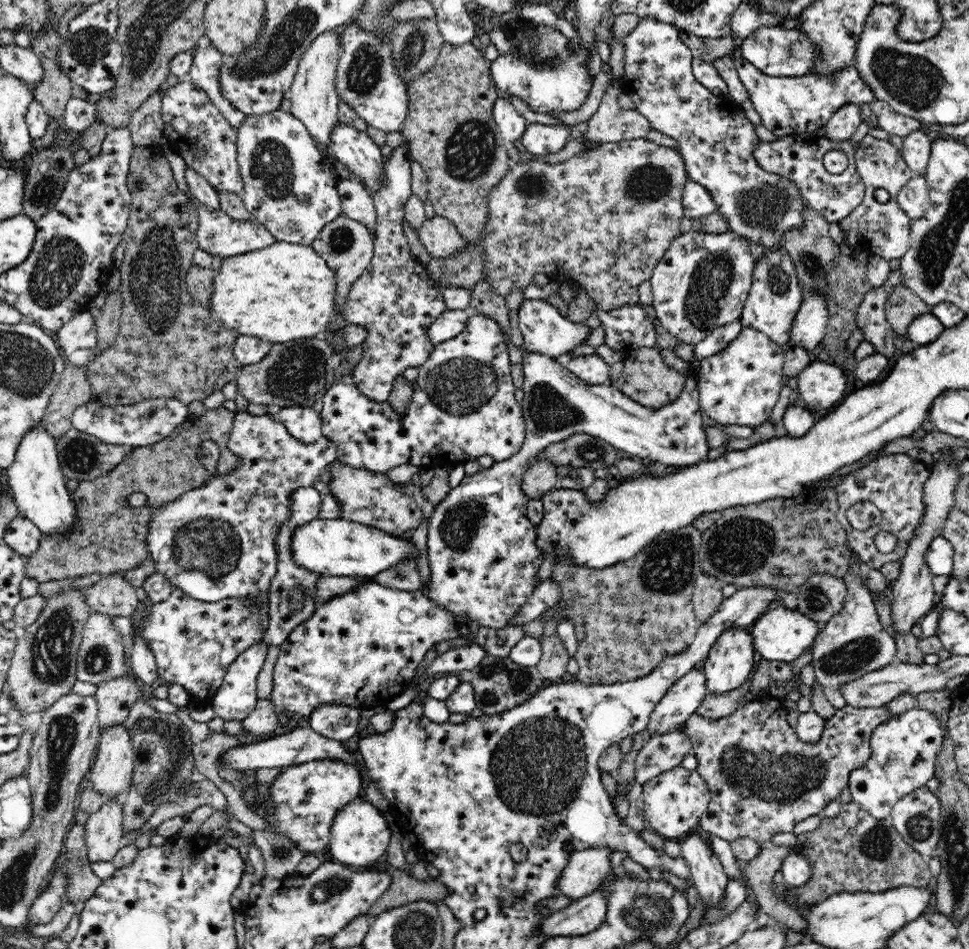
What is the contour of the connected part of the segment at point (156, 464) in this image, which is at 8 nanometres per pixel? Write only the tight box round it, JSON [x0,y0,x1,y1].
[25,407,241,584]

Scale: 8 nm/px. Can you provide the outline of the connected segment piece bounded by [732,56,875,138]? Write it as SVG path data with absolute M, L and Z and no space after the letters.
M732 56L732 60L742 85L750 95L749 99L756 113L760 115L761 123L776 137L814 132L825 126L828 120L846 104L854 103L860 106L875 100L872 90L864 83L854 66L849 66L842 72L836 72L832 74L832 77L806 75L776 77L763 74L744 57L734 58Z

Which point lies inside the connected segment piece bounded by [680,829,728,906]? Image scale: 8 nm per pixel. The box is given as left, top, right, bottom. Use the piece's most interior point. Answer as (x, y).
(709, 877)

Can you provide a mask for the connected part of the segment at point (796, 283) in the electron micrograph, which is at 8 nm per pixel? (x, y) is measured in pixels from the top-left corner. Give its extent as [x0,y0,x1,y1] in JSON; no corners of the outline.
[739,249,805,349]

